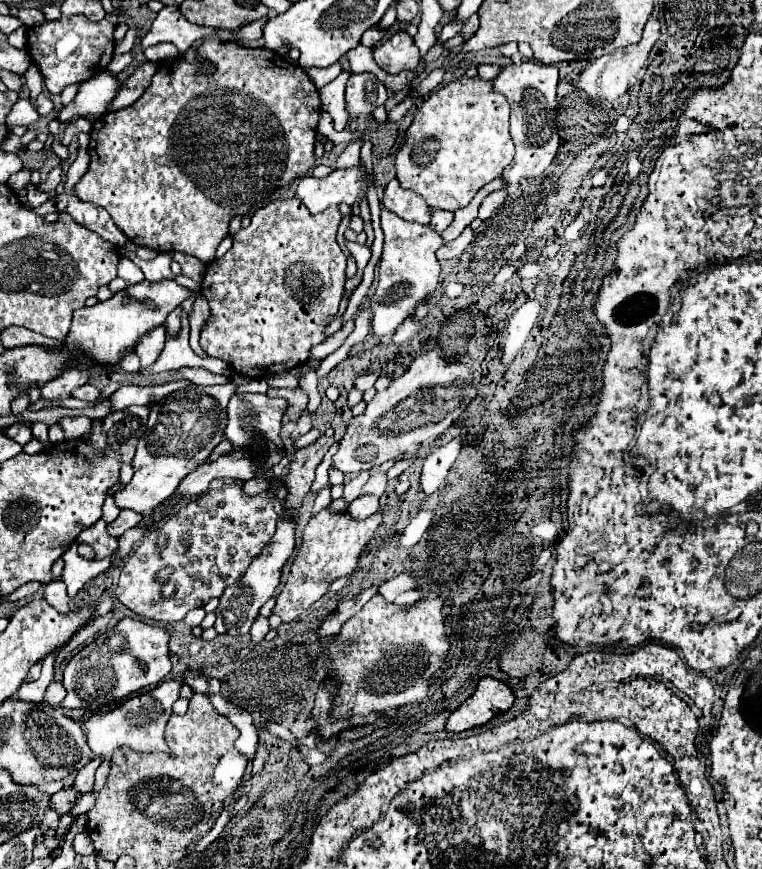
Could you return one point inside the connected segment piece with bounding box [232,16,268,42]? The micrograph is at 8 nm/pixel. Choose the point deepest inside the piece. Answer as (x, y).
(253, 30)

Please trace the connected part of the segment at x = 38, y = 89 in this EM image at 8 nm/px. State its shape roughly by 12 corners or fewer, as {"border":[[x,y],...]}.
{"border":[[35,64],[24,74],[30,92],[29,101],[36,108],[44,78]]}

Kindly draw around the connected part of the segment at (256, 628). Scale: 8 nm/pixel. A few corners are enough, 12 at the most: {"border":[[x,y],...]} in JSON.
{"border":[[257,616],[249,634],[258,644],[269,632],[267,618]]}

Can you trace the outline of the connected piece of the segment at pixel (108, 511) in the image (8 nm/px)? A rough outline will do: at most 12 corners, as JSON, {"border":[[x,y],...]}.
{"border":[[113,496],[103,504],[103,520],[113,522],[119,514],[115,506]]}

